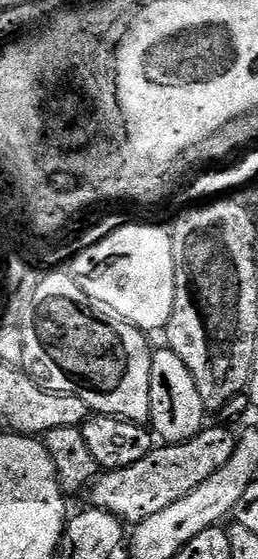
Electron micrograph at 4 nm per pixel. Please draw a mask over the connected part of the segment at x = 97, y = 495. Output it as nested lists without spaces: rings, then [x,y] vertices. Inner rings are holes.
[[[204,426],[199,434],[184,443],[156,446],[148,455],[141,457],[141,461],[125,469],[103,471],[89,488],[90,506],[113,513],[127,525],[145,521],[153,517],[153,513],[161,513],[161,509],[169,509],[169,505],[193,493],[197,485],[209,481],[221,465],[229,465],[235,452],[237,435],[230,431],[230,426],[216,426]]]

